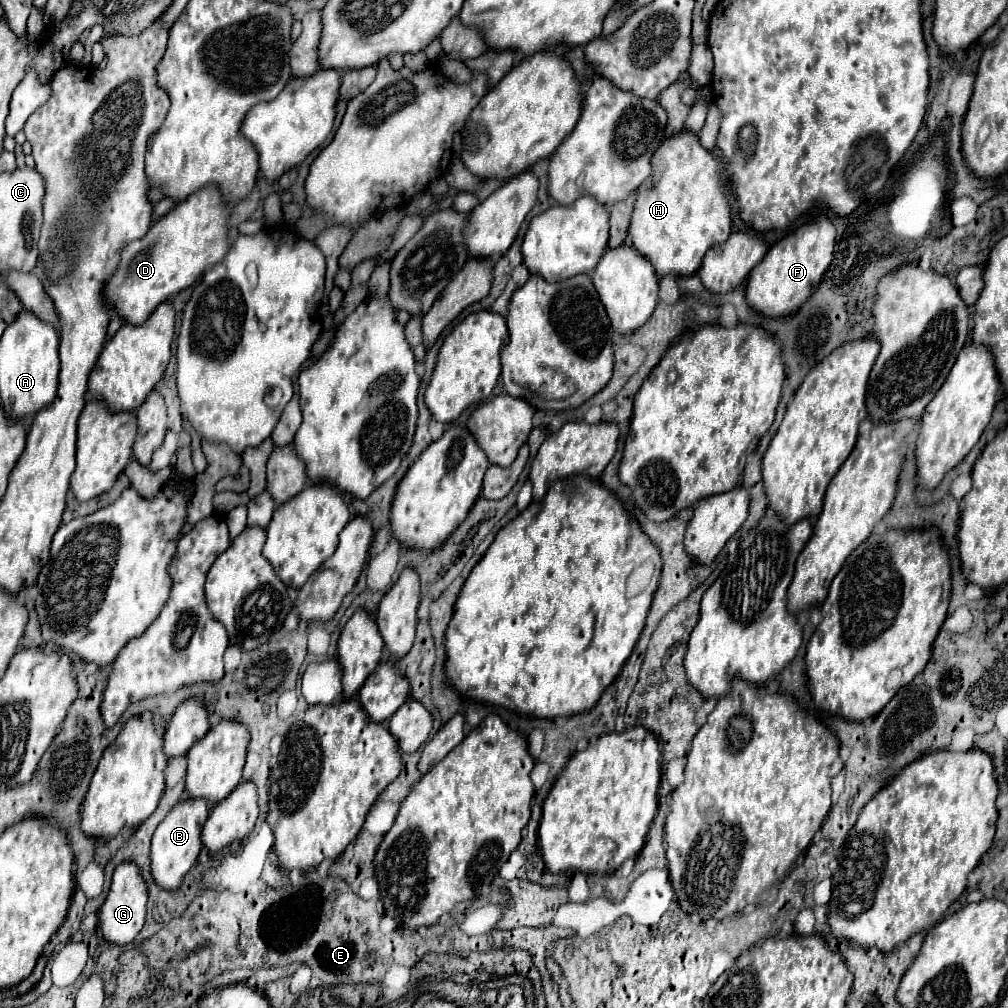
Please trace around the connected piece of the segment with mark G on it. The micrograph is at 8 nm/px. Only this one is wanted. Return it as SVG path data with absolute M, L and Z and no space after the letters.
M122 862L114 870L110 892L106 896L106 902L100 908L100 914L98 914L98 926L102 928L104 938L114 944L132 942L144 926L146 902L148 902L148 890L146 890L146 882L142 882L142 874L138 874L138 866L134 866L132 862Z

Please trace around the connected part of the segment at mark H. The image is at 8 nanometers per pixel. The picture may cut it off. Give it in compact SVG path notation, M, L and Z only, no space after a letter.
M690 130L670 136L654 152L652 176L638 188L628 234L632 246L654 264L658 276L694 274L706 250L730 236L730 190L722 182L722 170L722 160L702 148Z

